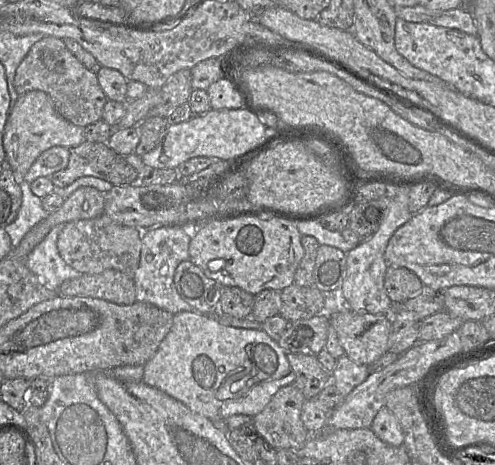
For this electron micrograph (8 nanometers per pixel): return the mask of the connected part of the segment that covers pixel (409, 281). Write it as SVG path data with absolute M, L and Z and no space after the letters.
M389 266L385 274L384 286L391 301L396 305L418 295L424 285L410 270Z

